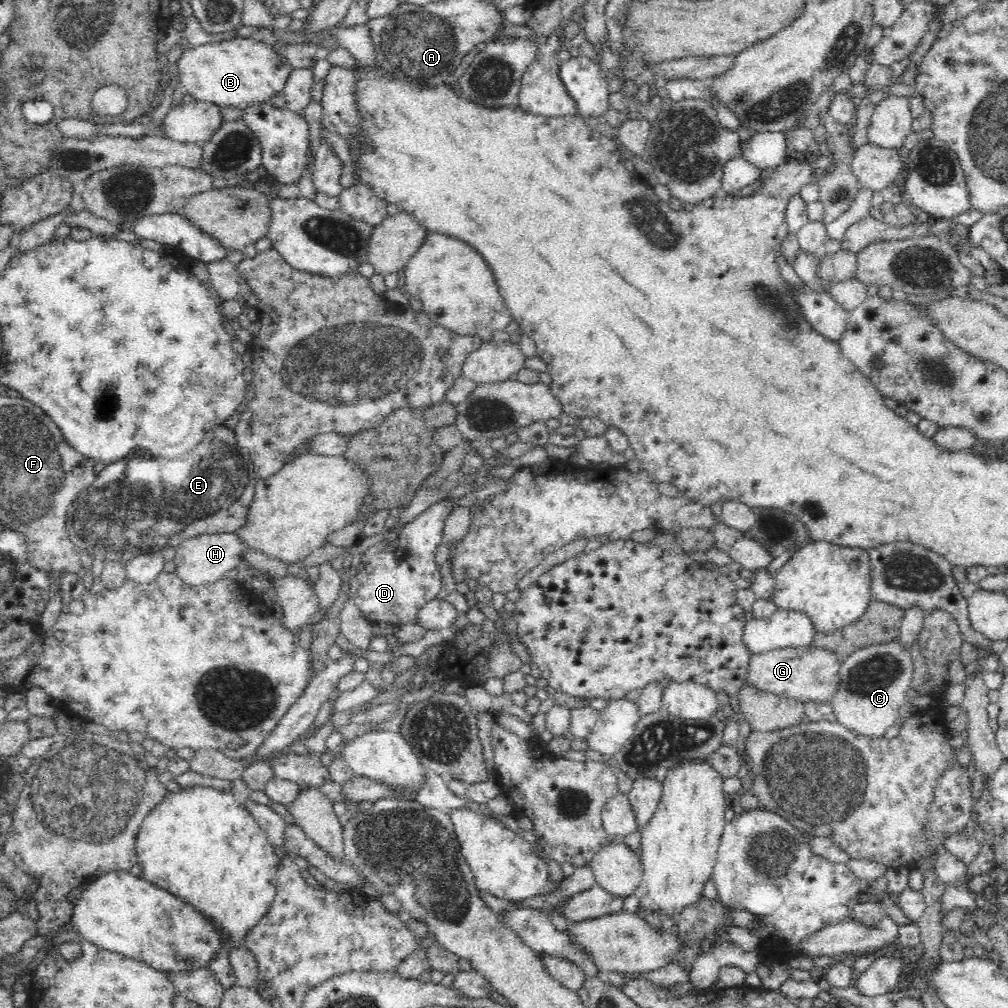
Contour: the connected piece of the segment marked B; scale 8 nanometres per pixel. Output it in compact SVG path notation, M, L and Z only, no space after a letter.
M234 37L215 43L189 46L177 62L177 77L184 93L195 100L216 104L218 107L251 109L267 105L278 94L284 94L284 86L295 69L274 46L256 37Z

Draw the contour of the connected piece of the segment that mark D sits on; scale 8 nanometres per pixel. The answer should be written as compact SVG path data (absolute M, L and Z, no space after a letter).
M446 497L439 500L398 529L397 539L394 542L389 543L382 539L363 554L362 561L358 566L358 574L351 580L350 599L369 622L387 623L395 626L415 624L418 612L430 600L438 598L438 594L442 592L442 574L440 574L441 566L436 563L436 551L443 540L445 520L451 512L454 512L455 508L458 508L458 506L454 506L456 506L456 500L452 498Z

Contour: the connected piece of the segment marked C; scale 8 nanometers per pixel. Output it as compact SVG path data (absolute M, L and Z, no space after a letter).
M899 640L853 652L841 664L837 692L830 701L836 720L861 737L882 738L887 728L894 727L898 711L908 702L913 670L910 651L904 649Z

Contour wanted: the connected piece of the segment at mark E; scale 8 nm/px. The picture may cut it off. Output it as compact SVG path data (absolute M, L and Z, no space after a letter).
M225 425L213 426L204 440L182 458L168 461L124 457L107 463L91 486L80 491L70 505L66 531L80 554L81 550L88 550L92 559L108 557L126 566L132 562L132 556L161 553L166 548L177 547L187 538L204 533L238 533L246 528L258 479L250 453L238 444L233 429Z

